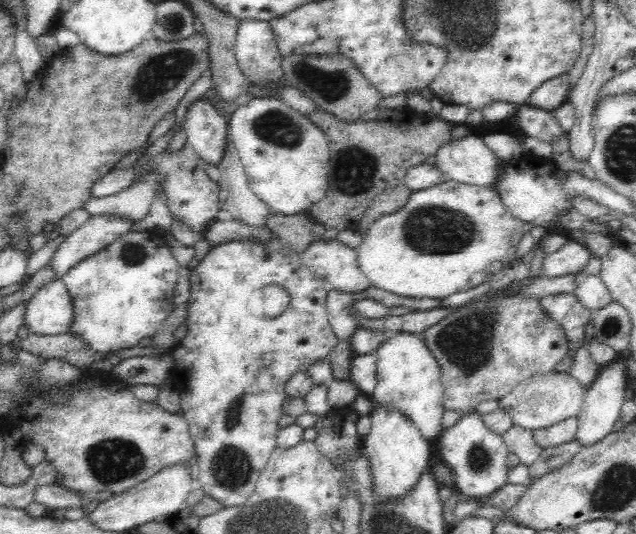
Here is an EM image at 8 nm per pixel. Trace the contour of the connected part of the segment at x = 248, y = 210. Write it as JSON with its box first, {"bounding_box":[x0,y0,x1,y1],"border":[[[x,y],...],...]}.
{"bounding_box":[218,133,270,228],"border":[[[227,133],[223,155],[218,165],[221,174],[218,185],[221,191],[222,209],[229,211],[237,220],[257,228],[265,227],[270,210],[251,192],[231,134]]]}

